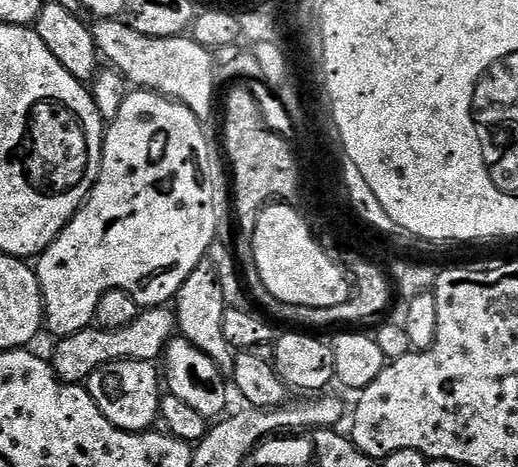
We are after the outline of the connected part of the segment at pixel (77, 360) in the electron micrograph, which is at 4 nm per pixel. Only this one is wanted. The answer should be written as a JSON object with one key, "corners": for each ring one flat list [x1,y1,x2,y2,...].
{"corners":[[168,307,146,308,130,324,122,328,90,326,79,330,78,333,58,339,57,349,51,356,51,363,61,381,80,385,88,381,89,375,95,369,103,367,110,360,156,361,164,353,174,335,175,316]]}

